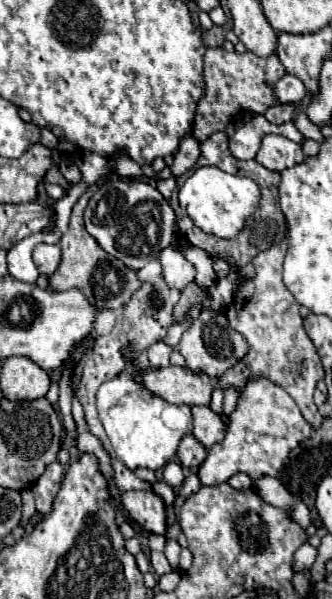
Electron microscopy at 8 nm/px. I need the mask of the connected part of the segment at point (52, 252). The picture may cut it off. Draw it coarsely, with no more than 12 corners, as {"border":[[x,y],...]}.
{"border":[[39,243],[33,261],[41,275],[55,273],[61,261],[59,245]]}

